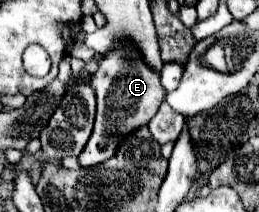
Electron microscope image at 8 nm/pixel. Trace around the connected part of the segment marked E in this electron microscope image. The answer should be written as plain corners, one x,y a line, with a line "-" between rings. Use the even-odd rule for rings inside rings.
127,38
115,42
113,48
101,56
99,68
91,76
91,86
97,94
97,118
93,134
83,154
79,154
79,164
83,168
109,160
115,154
121,136
147,124
165,98
165,90
161,86
161,74
147,66
147,62
139,52
139,46

